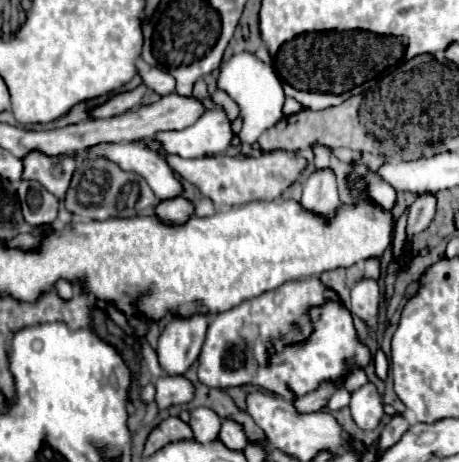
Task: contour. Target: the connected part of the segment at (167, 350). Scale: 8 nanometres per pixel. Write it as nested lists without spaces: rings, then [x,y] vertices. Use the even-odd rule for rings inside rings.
[[[194,313],[194,315],[174,315],[168,325],[164,327],[160,339],[158,339],[158,359],[160,365],[166,373],[170,375],[180,375],[184,373],[200,355],[202,351],[202,343],[206,339],[206,327],[208,327],[208,313]]]

